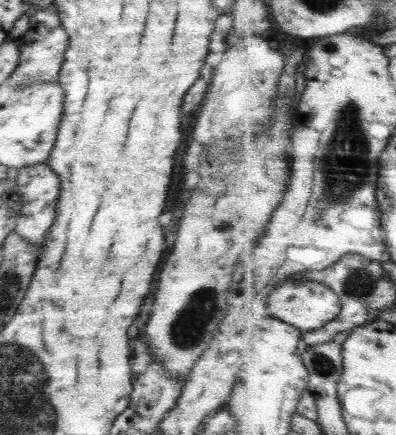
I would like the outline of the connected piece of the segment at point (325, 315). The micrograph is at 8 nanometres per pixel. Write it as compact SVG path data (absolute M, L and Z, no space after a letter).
M304 277L299 281L285 282L268 297L268 316L275 316L283 321L300 327L302 330L313 331L329 325L342 312L344 303L341 296L332 287L319 281Z

